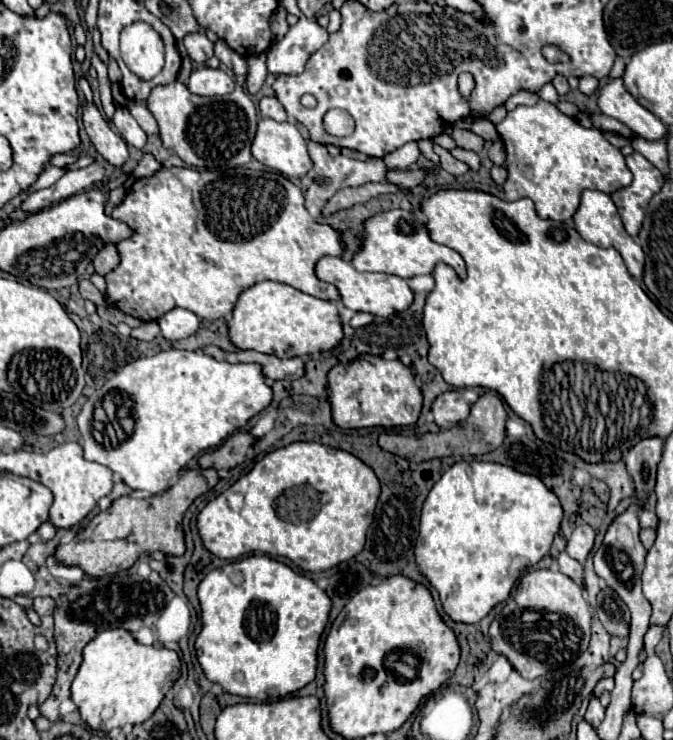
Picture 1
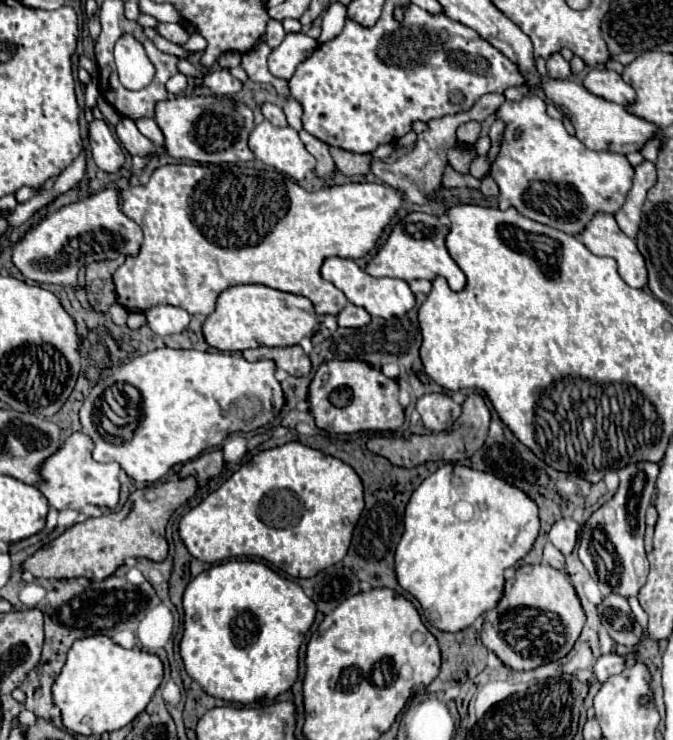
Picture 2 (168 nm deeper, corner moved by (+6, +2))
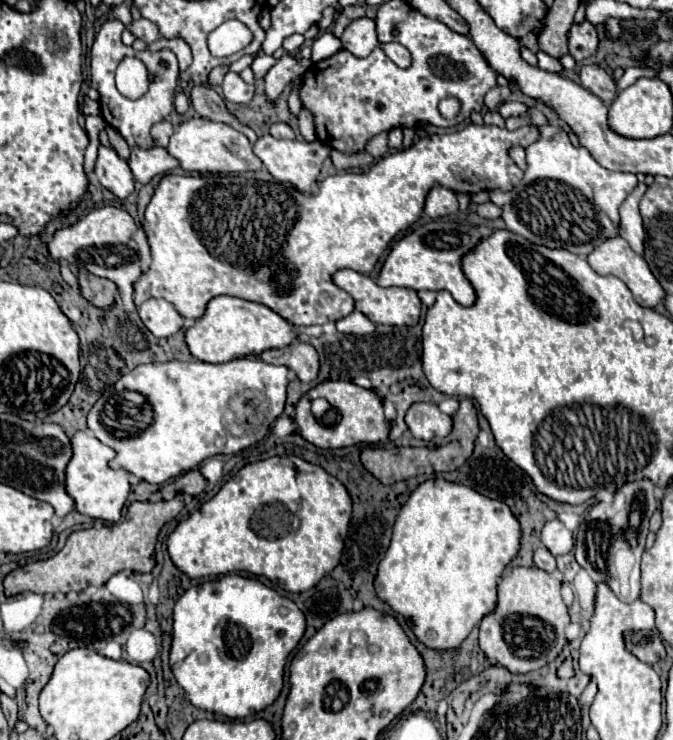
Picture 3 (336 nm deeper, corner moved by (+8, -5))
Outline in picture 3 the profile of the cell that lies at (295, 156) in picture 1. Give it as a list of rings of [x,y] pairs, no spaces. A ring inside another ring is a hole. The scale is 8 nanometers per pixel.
[[[270,134],[258,138],[254,144],[254,154],[262,160],[266,170],[282,184],[292,184],[300,192],[310,192],[312,182],[316,182],[324,158],[330,154],[332,148],[328,148],[324,142],[300,142],[300,140],[276,140]]]

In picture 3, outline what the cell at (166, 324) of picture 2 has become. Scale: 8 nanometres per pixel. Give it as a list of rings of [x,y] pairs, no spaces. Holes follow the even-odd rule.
[[[148,298],[142,306],[138,306],[138,314],[144,326],[154,336],[172,336],[182,328],[182,316],[176,308],[162,298]]]

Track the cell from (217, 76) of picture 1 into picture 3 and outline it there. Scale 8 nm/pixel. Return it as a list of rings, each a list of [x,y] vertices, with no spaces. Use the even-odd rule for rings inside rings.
[[[228,72],[224,76],[224,82],[222,82],[222,92],[224,92],[224,98],[228,102],[234,102],[234,104],[246,104],[254,98],[254,84],[246,84],[240,74],[236,72]]]

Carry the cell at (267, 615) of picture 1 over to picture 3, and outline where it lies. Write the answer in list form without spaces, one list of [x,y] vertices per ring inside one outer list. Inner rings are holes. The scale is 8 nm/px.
[[[228,574],[186,590],[174,606],[170,668],[192,706],[232,720],[270,706],[284,686],[284,664],[306,630],[298,606],[256,578]]]

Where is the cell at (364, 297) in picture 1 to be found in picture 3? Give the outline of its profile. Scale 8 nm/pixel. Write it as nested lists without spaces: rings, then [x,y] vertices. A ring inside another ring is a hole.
[[[338,270],[334,274],[334,284],[346,290],[356,300],[356,310],[366,314],[376,324],[390,324],[390,326],[416,326],[420,320],[422,302],[416,290],[410,288],[382,288],[372,278],[358,274],[354,270]]]

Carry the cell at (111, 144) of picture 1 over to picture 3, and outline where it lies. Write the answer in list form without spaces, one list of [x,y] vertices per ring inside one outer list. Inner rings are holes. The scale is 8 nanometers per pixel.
[[[100,146],[98,160],[94,168],[100,184],[110,190],[116,198],[124,200],[134,192],[134,176],[128,168],[126,160],[120,160],[120,156],[114,152],[114,148]]]

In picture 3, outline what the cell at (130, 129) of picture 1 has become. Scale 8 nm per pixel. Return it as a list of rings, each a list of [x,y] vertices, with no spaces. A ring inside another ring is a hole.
[[[134,148],[128,164],[140,184],[148,184],[154,176],[166,174],[166,172],[180,166],[178,160],[172,158],[164,148],[152,148],[152,150]]]

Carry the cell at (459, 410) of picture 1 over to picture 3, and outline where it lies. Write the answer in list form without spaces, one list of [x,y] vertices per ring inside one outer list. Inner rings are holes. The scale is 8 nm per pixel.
[[[426,402],[410,406],[410,410],[406,412],[406,424],[412,436],[418,440],[444,438],[452,430],[452,418],[442,414],[436,404],[426,404]]]

